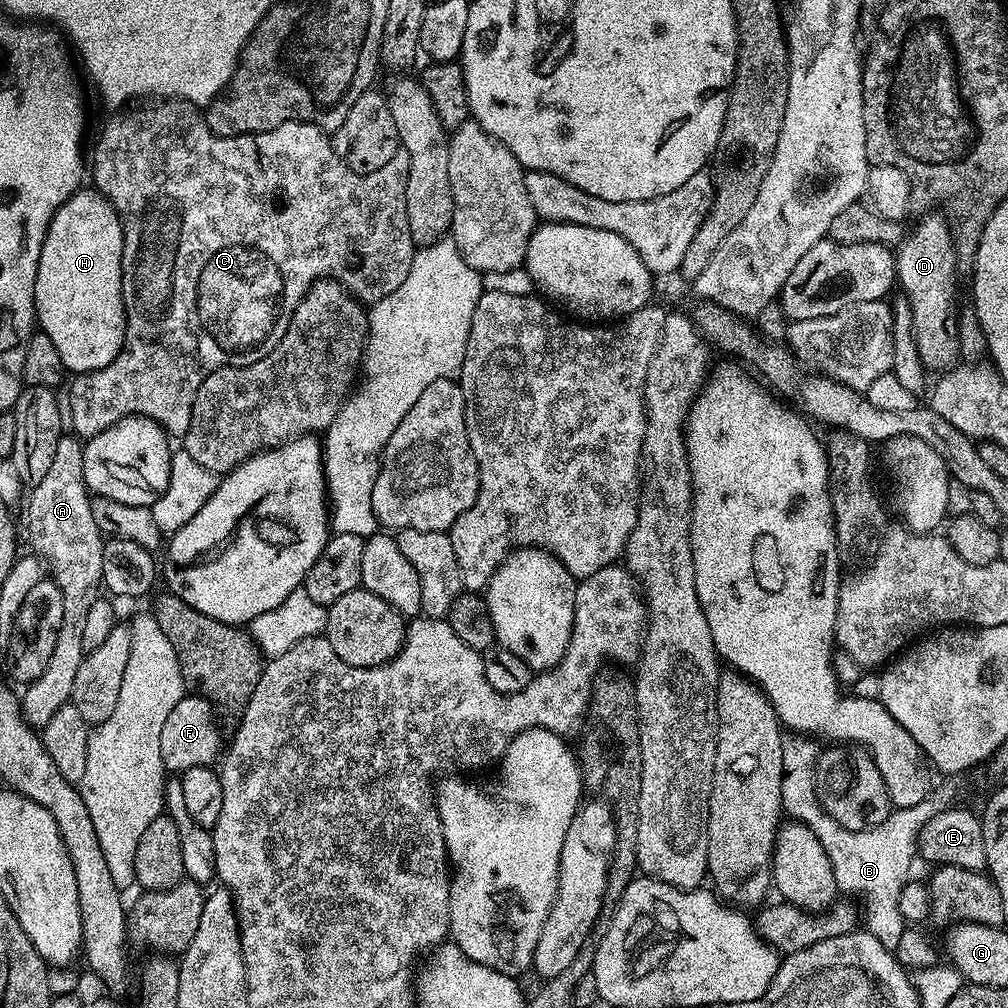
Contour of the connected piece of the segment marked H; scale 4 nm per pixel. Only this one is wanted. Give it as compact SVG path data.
M92 186L72 195L46 230L34 282L35 323L54 342L69 373L102 370L124 349L123 245L122 222L114 206Z

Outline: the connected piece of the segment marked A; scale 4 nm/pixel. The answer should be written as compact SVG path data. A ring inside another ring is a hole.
M61 435L58 446L54 446L50 470L46 470L37 484L31 485L26 496L28 536L34 547L44 548L42 556L47 567L48 564L52 567L51 579L56 581L58 590L62 590L62 626L58 630L58 642L54 642L54 655L42 678L27 685L23 689L24 696L19 697L24 719L37 730L43 730L56 711L72 699L74 678L86 655L82 650L86 614L102 592L102 554L106 537L98 530L98 522L94 522L93 499L84 485L83 457L84 444L75 435Z

